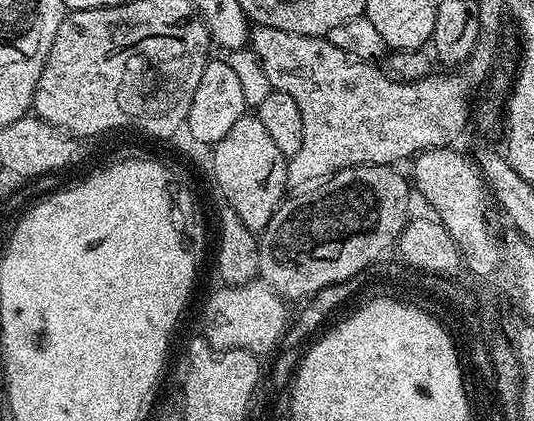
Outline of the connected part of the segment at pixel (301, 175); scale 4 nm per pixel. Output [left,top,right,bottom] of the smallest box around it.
[251,25,471,190]

